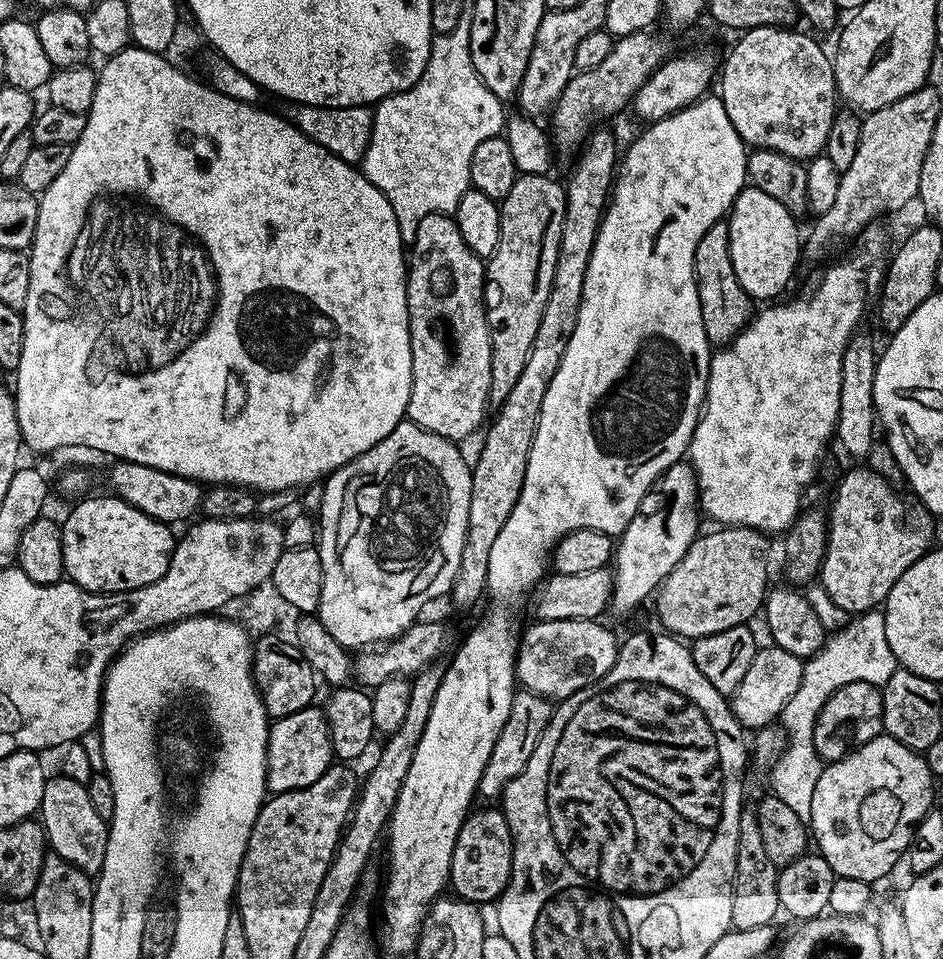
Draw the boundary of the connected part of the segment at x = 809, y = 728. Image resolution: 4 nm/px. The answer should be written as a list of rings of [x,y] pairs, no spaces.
[[[880,610],[853,615],[844,627],[835,629],[825,639],[824,645],[814,655],[804,660],[798,690],[794,690],[790,702],[786,702],[784,711],[778,717],[786,737],[784,751],[770,769],[771,791],[782,798],[782,802],[786,802],[786,806],[790,806],[798,818],[805,822],[811,821],[810,806],[814,802],[814,786],[818,786],[818,778],[824,769],[814,746],[814,726],[822,706],[838,689],[850,682],[870,682],[882,686],[895,674],[897,667],[890,642],[886,642],[886,622]]]

